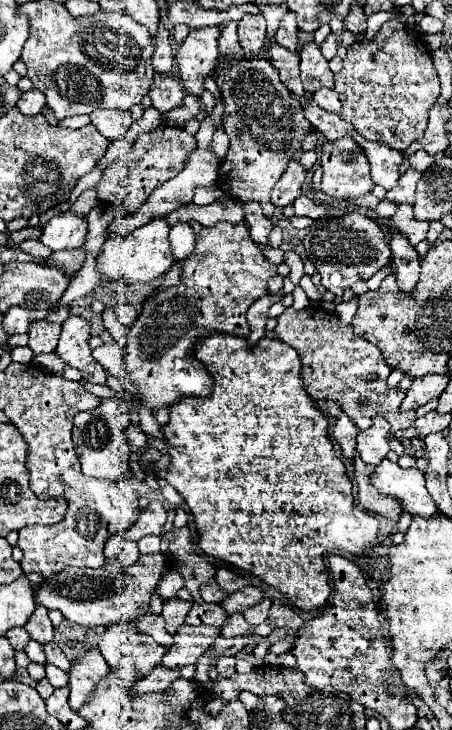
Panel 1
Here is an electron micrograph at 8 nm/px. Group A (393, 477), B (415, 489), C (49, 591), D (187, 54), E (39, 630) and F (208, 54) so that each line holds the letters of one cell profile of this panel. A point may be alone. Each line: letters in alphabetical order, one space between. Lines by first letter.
A B
C
D F
E

